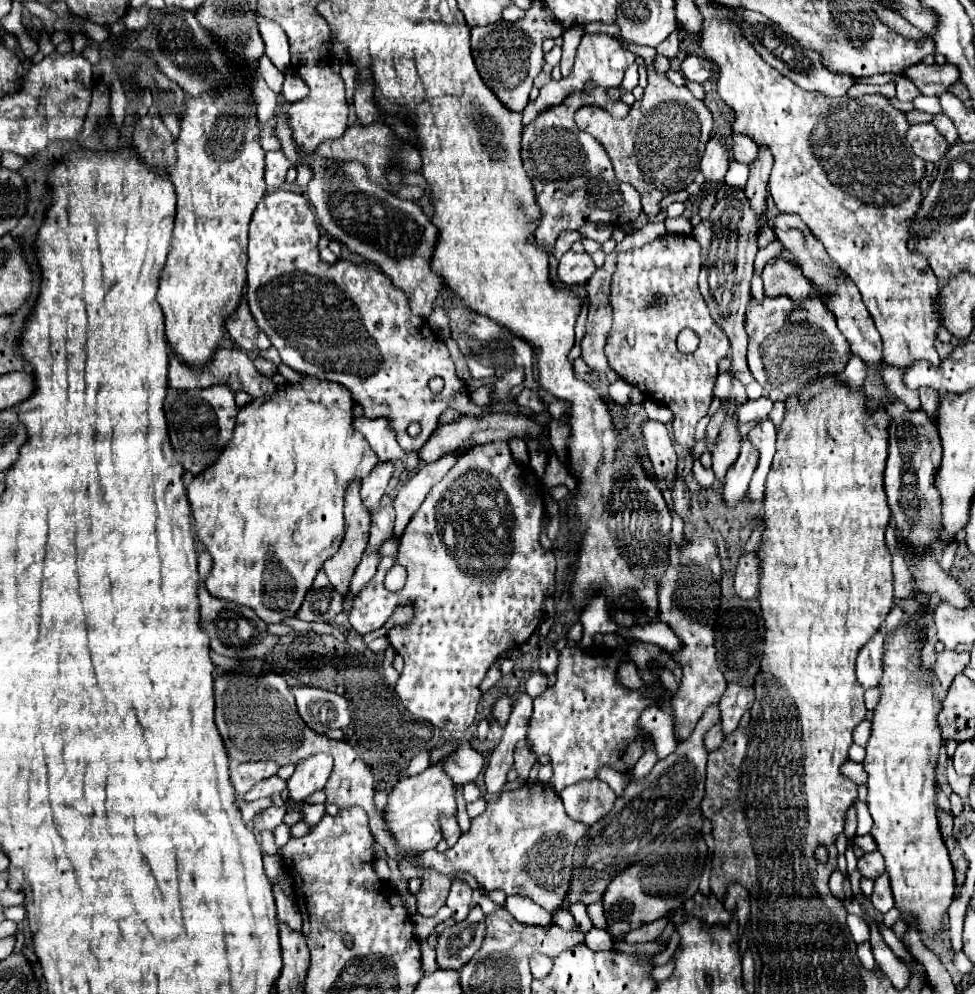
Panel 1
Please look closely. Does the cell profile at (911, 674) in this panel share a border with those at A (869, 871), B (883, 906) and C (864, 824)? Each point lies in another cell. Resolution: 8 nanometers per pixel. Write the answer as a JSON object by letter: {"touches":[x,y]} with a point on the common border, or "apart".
{"A":{"touches":[882,858]},"B":{"touches":[891,887]},"C":{"touches":[870,814]}}

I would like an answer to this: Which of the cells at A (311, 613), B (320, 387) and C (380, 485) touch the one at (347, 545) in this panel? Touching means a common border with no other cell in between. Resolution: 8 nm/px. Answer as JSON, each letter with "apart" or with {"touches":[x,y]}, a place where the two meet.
{"A":{"touches":[331,583]},"B":{"touches":[344,520]},"C":{"touches":[362,499]}}

